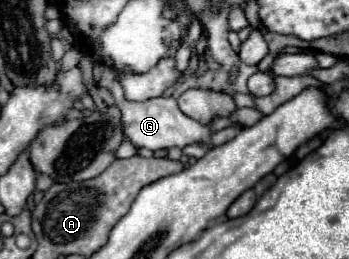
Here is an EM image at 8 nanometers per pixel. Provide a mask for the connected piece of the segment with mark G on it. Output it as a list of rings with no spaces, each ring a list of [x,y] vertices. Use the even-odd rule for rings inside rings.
[[[96,65],[94,67],[94,75],[100,77],[100,83],[110,89],[110,93],[114,95],[116,99],[116,105],[120,107],[122,111],[122,129],[124,129],[124,139],[130,141],[134,147],[146,147],[150,151],[158,151],[158,149],[170,149],[170,147],[186,147],[186,145],[192,145],[192,143],[210,143],[210,145],[222,145],[224,141],[230,141],[234,138],[234,135],[238,133],[236,127],[228,127],[228,129],[222,129],[218,133],[210,133],[210,129],[190,117],[186,117],[178,105],[176,105],[176,99],[174,97],[156,97],[156,99],[148,99],[148,101],[128,101],[124,97],[124,91],[122,91],[122,85],[114,79],[114,75],[104,69],[102,65]]]

